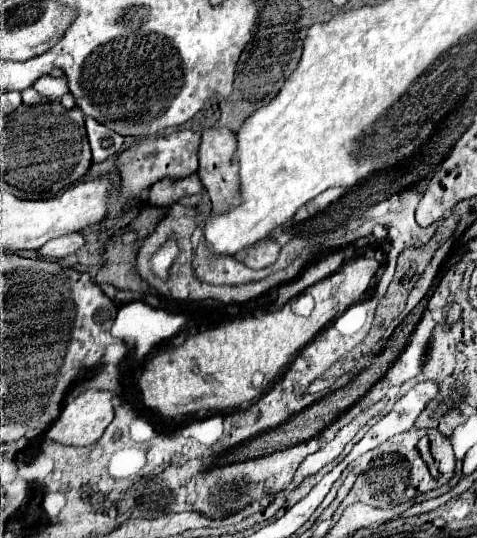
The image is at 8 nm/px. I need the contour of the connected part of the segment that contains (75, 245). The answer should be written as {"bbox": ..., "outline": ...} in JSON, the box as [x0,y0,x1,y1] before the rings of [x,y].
{"bbox":[38,233,84,259],"outline":[[[70,233],[70,235],[62,235],[62,237],[56,237],[56,239],[50,239],[44,247],[38,249],[38,253],[40,253],[40,257],[46,257],[46,259],[60,259],[64,255],[74,253],[82,245],[84,245],[82,235],[80,233]]]}

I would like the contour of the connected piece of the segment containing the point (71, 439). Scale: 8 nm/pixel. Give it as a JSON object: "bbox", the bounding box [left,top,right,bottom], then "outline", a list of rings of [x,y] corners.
{"bbox":[46,389,114,445],"outline":[[[86,389],[80,393],[74,401],[68,401],[60,413],[60,417],[52,423],[46,437],[50,437],[56,443],[62,445],[92,445],[98,441],[104,433],[104,429],[114,419],[114,407],[112,407],[112,391],[100,391],[100,389]]]}

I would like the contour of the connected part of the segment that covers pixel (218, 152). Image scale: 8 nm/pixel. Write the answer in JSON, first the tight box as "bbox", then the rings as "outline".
{"bbox":[196,127,238,211],"outline":[[[206,127],[202,131],[202,143],[200,143],[200,149],[198,149],[198,171],[196,175],[200,177],[202,185],[206,187],[208,191],[208,197],[212,201],[212,207],[214,211],[224,211],[224,207],[236,203],[236,191],[238,191],[238,179],[236,179],[236,165],[232,163],[232,155],[236,151],[236,135],[222,127]]]}

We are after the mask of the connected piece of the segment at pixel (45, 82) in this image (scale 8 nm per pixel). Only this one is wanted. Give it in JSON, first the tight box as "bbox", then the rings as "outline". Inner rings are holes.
{"bbox":[34,77,68,101],"outline":[[[40,77],[36,83],[34,83],[34,89],[46,99],[46,101],[56,101],[58,97],[62,97],[66,91],[68,91],[68,83],[64,77],[60,79],[54,79],[54,77]]]}

